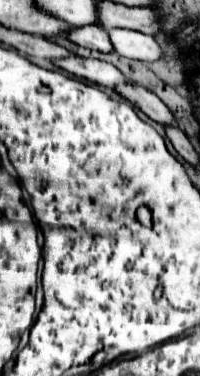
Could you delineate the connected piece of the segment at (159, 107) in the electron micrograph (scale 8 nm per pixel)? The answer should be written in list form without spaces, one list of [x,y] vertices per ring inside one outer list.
[[[122,84],[122,88],[114,88],[122,98],[132,102],[136,108],[140,108],[148,118],[160,124],[174,124],[172,112],[166,108],[166,104],[152,94],[150,90],[136,86],[136,84]]]

